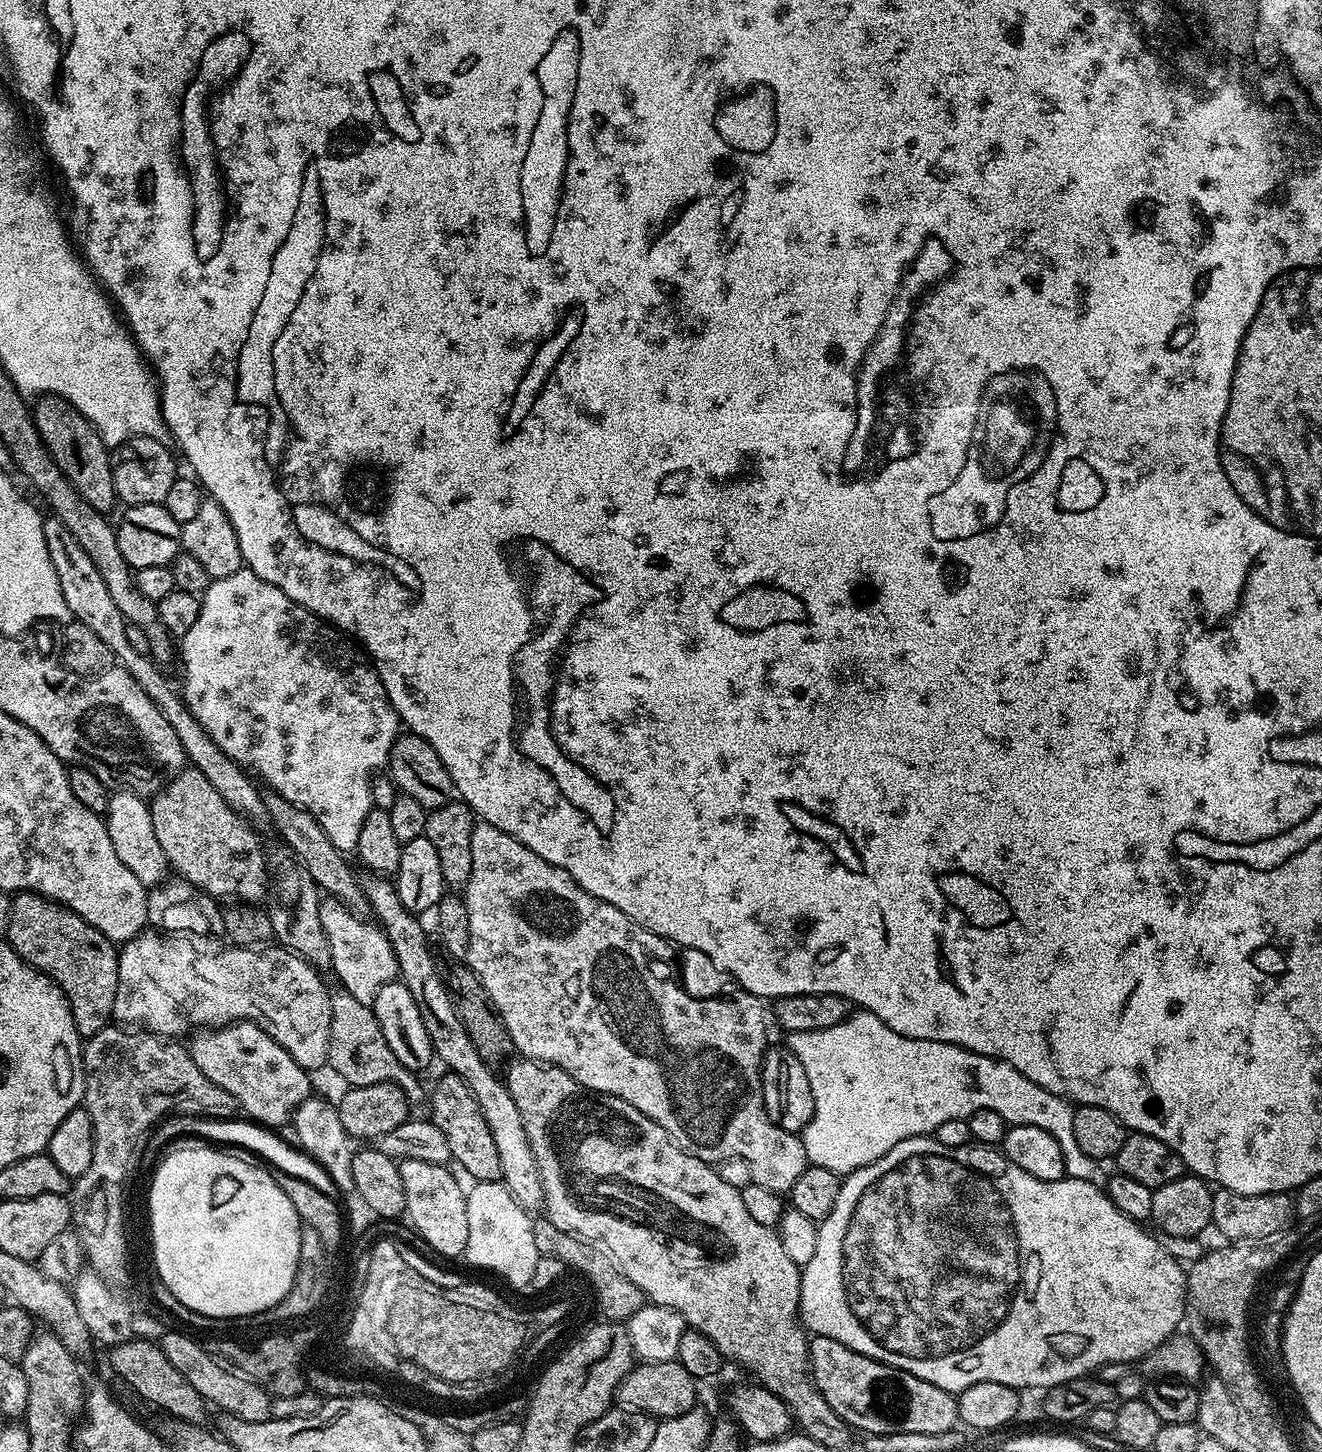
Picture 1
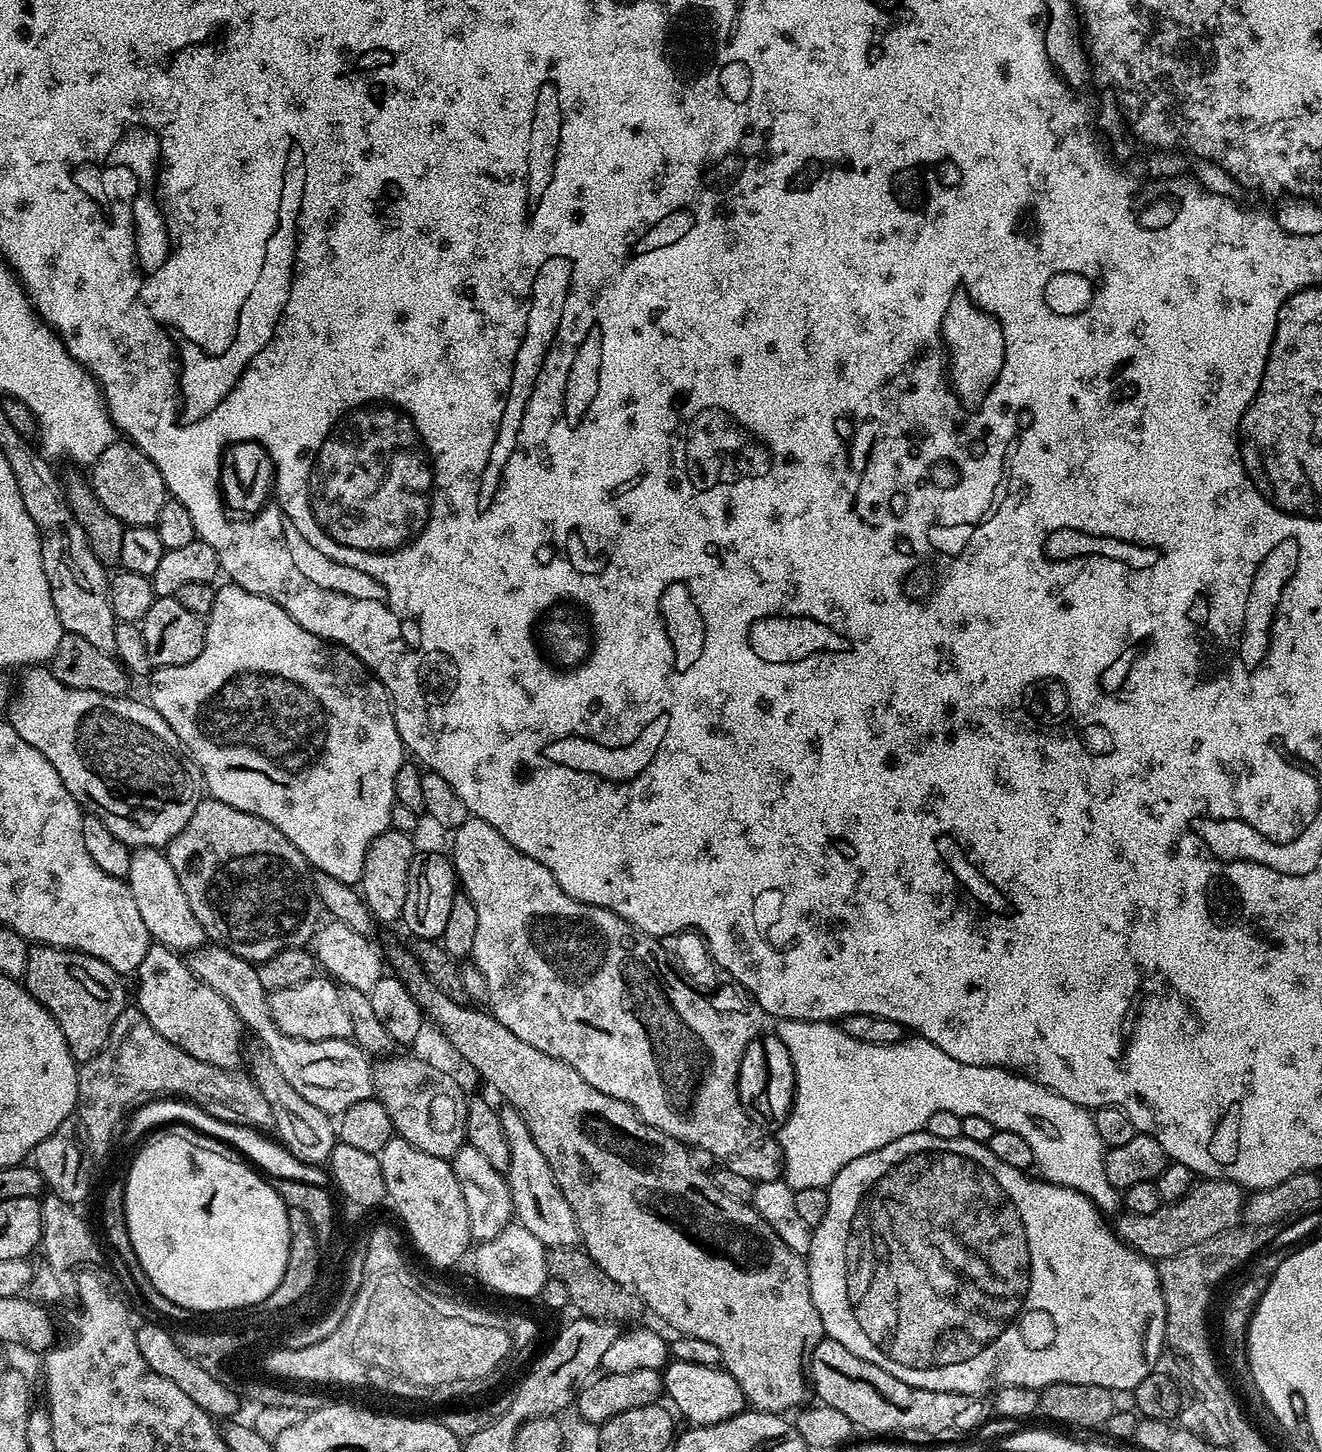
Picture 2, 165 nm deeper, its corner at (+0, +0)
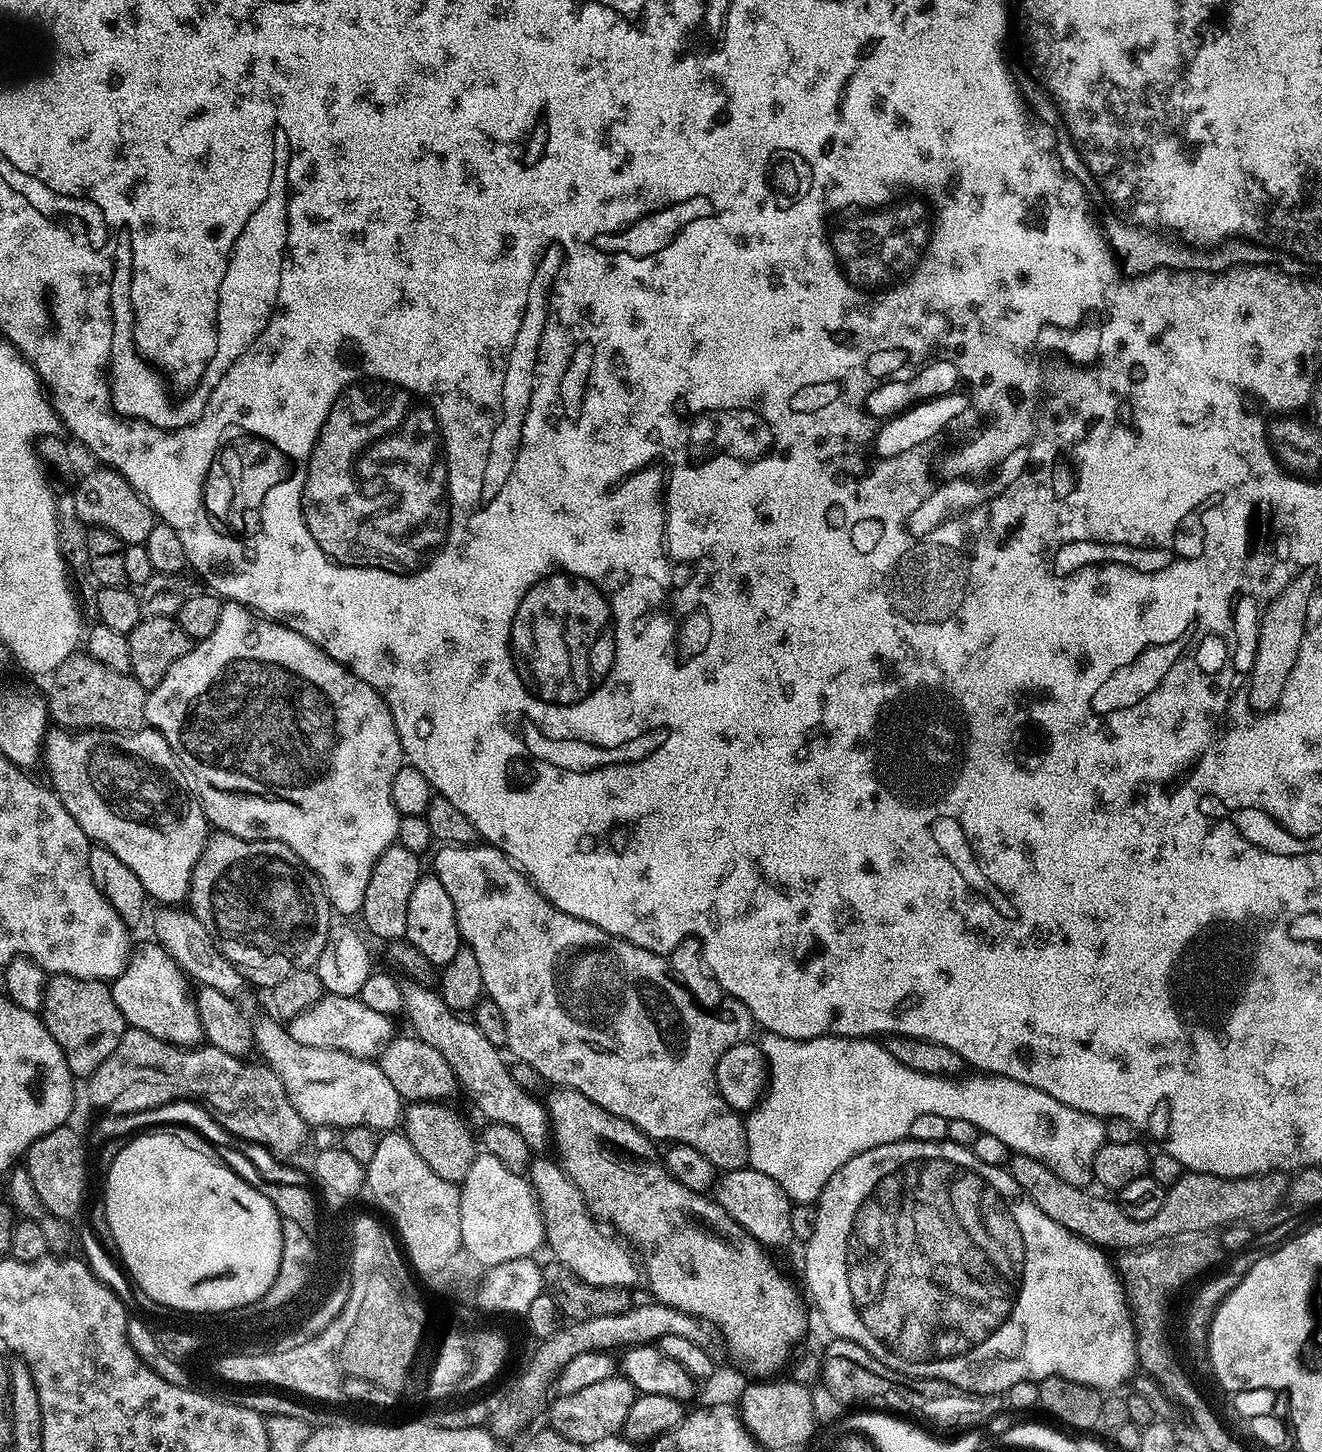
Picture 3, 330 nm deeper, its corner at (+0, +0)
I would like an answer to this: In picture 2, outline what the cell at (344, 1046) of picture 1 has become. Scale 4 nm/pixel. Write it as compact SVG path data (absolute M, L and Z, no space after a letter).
M412 1054L396 1055L375 1061L372 1069L375 1099L380 1100L382 1106L386 1106L386 1114L390 1114L395 1135L418 1146L418 1150L426 1154L434 1154L434 1158L451 1161L456 1151L466 1143L466 1110L469 1097L450 1074L428 1066Z

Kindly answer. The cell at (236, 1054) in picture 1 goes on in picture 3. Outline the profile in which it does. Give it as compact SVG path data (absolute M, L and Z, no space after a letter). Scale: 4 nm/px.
M159 942L151 943L131 949L127 966L110 984L114 1002L124 1015L127 1027L146 1030L146 1034L154 1034L154 1038L168 1044L199 1045L202 1033L198 1010L193 993L188 993L186 974Z

